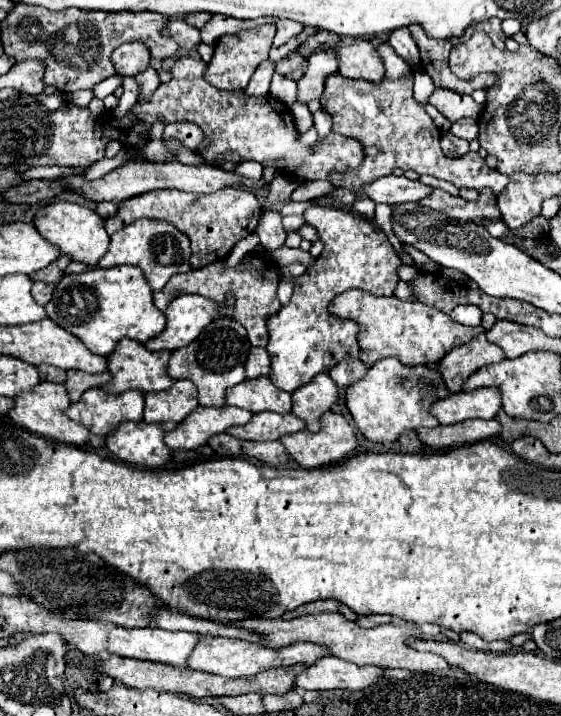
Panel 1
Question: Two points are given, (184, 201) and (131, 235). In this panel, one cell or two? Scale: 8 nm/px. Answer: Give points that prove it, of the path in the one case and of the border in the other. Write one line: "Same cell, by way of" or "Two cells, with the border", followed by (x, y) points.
Two cells, with the border (110, 235), (119, 232), (128, 224), (136, 222), (136, 220), (144, 218), (167, 220), (180, 232), (189, 236), (192, 249), (191, 265), (193, 269)

